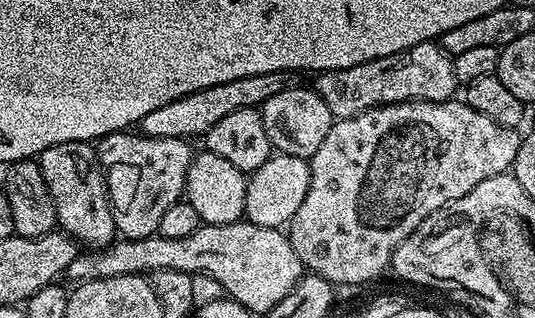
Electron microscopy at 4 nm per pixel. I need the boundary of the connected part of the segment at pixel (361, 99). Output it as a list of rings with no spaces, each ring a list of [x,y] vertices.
[[[435,41],[423,42],[394,56],[375,58],[366,64],[354,64],[354,68],[317,73],[314,89],[318,96],[322,96],[322,100],[326,100],[326,108],[330,108],[333,119],[336,120],[358,116],[375,106],[393,106],[399,102],[447,102],[455,95],[452,93],[458,90],[452,59],[453,55],[445,52]]]

